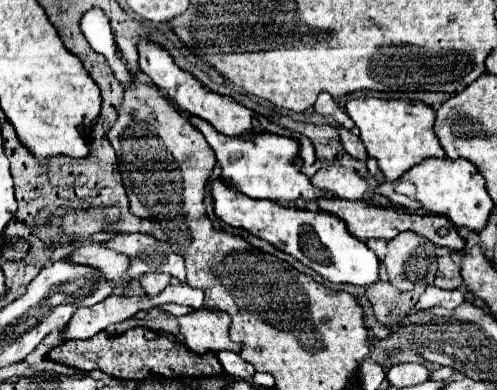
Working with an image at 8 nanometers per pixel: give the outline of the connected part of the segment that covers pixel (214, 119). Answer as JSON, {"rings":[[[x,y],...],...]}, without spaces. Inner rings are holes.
{"rings":[[[141,37],[137,43],[139,49],[139,67],[143,73],[147,73],[155,85],[167,89],[169,99],[173,99],[173,103],[183,109],[189,115],[197,115],[205,121],[209,121],[219,133],[227,135],[227,137],[237,137],[237,135],[245,135],[253,131],[253,121],[255,121],[255,113],[247,107],[243,107],[241,103],[237,103],[233,97],[227,95],[219,95],[215,91],[209,91],[207,87],[203,87],[203,83],[189,71],[181,69],[173,57],[169,55],[169,51],[157,43],[151,41],[149,37]]]}

